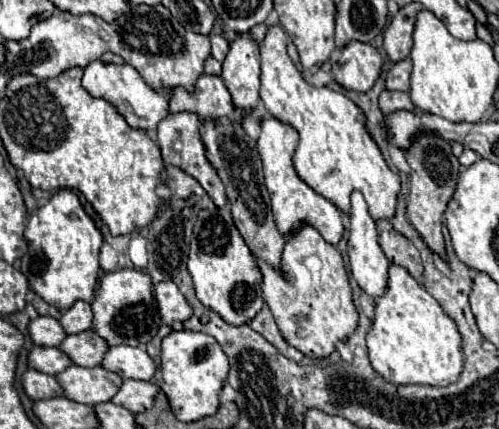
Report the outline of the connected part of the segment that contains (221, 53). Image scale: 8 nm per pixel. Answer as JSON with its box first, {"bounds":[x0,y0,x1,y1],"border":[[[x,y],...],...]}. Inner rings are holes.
{"bounds":[211,35,229,61],"border":[[[213,35],[211,37],[211,55],[217,59],[217,61],[223,61],[225,55],[229,51],[229,43],[223,35]]]}

